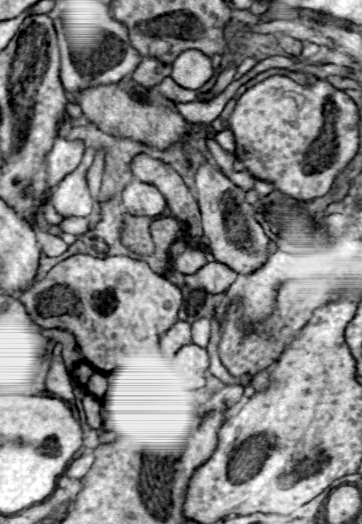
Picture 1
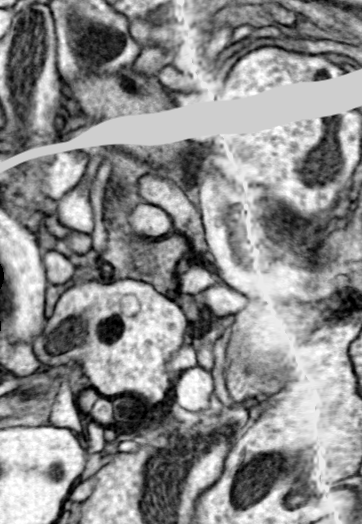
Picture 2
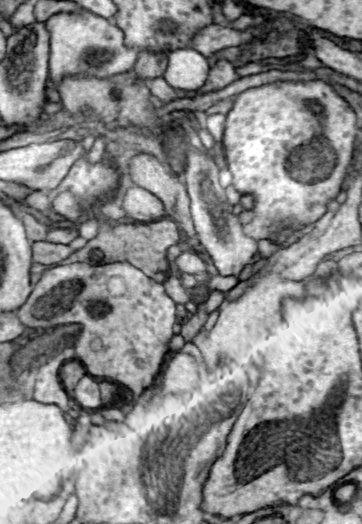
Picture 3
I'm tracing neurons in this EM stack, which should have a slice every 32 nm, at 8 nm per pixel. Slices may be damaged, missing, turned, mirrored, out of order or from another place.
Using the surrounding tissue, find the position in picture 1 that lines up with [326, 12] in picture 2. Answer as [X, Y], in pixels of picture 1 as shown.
[331, 36]

